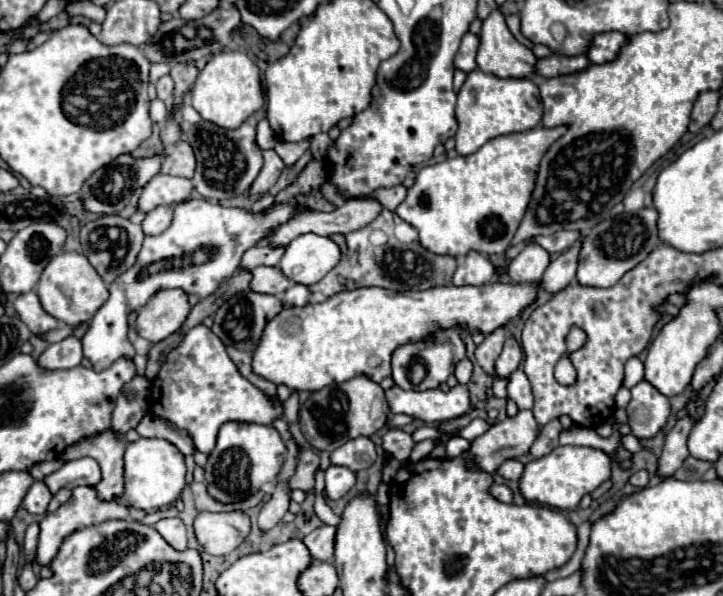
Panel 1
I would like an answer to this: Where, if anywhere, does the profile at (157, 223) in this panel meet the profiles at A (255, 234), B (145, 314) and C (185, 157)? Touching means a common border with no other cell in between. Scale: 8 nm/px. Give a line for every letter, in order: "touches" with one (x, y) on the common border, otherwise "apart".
A: touches (167, 228)
B: apart
C: apart

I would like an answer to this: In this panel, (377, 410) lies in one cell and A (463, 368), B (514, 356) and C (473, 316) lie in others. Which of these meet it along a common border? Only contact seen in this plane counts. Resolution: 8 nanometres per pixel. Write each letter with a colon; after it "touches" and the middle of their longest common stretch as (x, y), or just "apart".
A: apart
B: apart
C: touches (347, 380)

